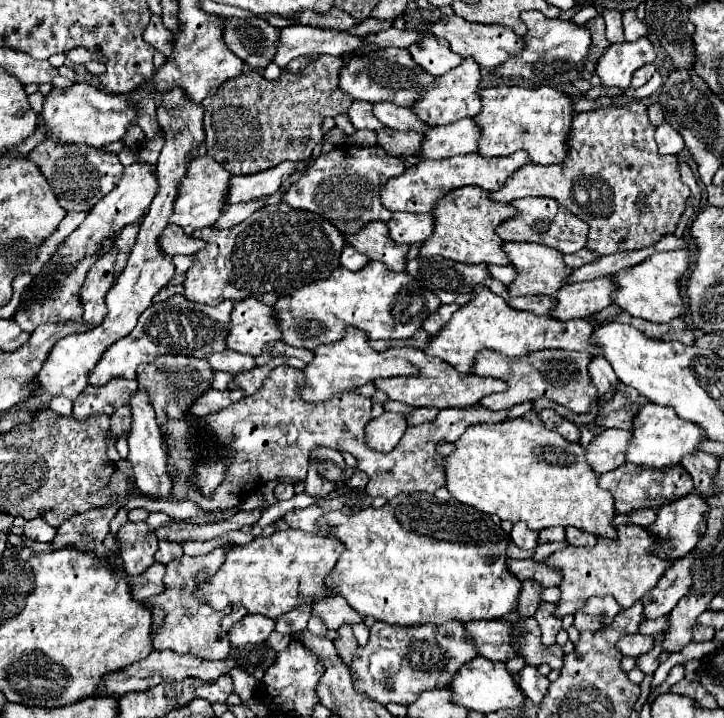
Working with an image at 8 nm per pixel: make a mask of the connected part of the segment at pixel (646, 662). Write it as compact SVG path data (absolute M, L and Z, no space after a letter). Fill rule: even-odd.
M656 635L656 643L652 647L652 651L648 651L646 655L638 657L638 669L642 669L646 675L652 675L658 669L658 657L662 653L662 637L664 635Z

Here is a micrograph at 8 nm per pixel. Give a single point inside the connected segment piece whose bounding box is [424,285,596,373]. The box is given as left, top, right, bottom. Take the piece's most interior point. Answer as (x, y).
(487, 322)

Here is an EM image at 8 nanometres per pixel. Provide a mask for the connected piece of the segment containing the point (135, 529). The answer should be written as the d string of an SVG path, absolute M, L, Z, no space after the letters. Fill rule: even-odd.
M126 523L120 527L118 531L118 539L122 543L120 547L120 559L124 561L124 569L130 577L142 575L146 571L146 567L150 567L154 563L154 553L158 549L158 539L154 535L154 529L148 527L148 523Z

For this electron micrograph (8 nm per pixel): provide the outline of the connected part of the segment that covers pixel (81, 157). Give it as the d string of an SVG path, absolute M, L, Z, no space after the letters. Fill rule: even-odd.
M42 141L30 153L30 159L38 163L40 171L52 185L58 203L66 211L90 211L104 195L108 195L120 181L124 165L116 153L92 147L92 145L58 145L58 141Z

